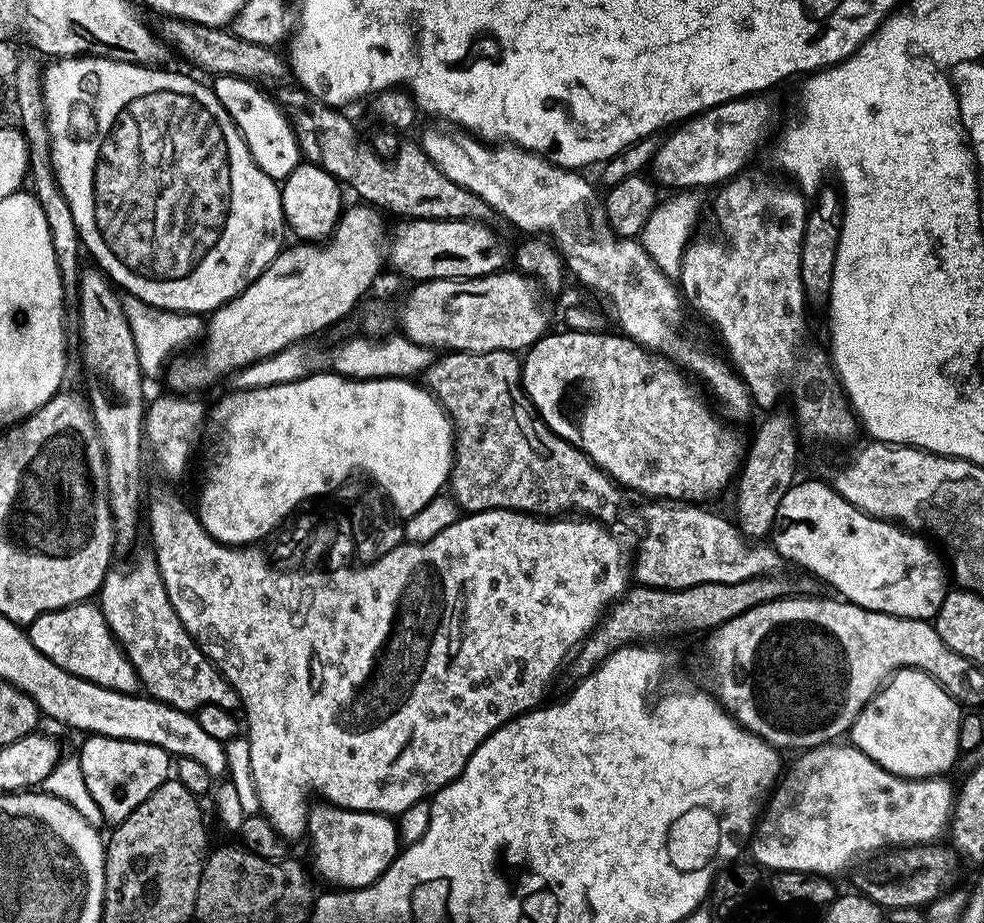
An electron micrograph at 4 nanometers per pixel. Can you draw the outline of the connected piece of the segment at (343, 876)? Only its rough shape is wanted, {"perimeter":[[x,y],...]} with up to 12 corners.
{"perimeter":[[308,810],[315,875],[373,884],[401,847],[383,812]]}

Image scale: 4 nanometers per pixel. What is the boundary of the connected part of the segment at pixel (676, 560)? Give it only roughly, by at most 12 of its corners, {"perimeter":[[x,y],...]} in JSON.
{"perimeter":[[696,502],[636,504],[634,576],[693,588],[775,573],[782,557]]}

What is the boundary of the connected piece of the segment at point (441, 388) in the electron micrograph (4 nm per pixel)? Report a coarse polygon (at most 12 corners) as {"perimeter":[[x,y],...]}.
{"perimeter":[[506,350],[422,380],[465,513],[608,518],[630,496],[524,393]]}

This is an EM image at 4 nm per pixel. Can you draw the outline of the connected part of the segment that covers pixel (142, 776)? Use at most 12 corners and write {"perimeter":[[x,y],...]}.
{"perimeter":[[87,735],[78,759],[107,823],[165,783],[152,743]]}

